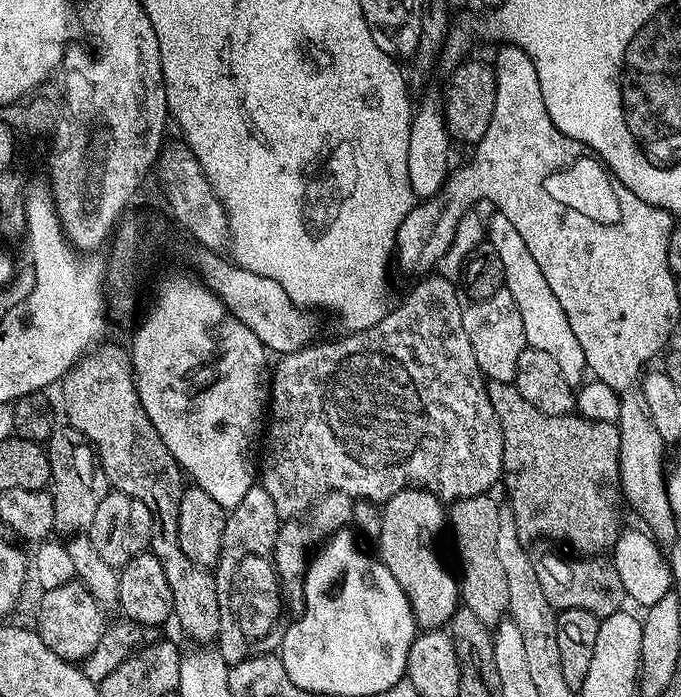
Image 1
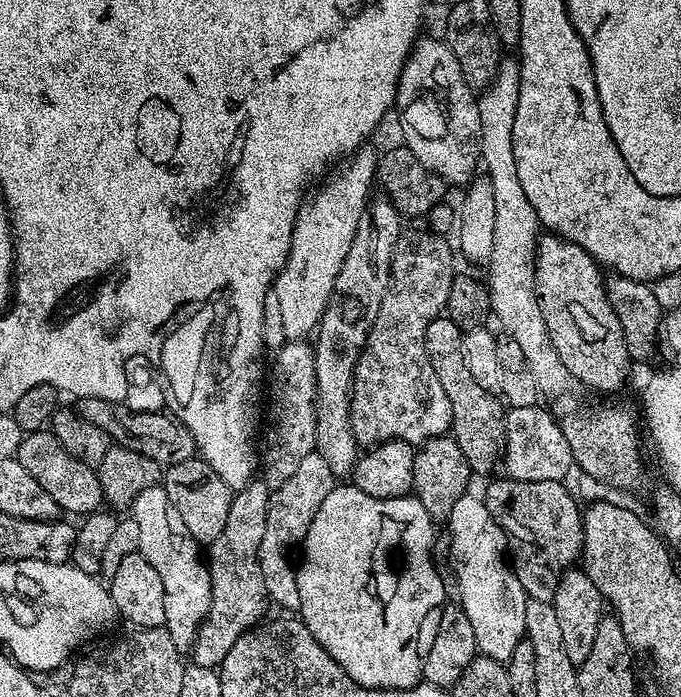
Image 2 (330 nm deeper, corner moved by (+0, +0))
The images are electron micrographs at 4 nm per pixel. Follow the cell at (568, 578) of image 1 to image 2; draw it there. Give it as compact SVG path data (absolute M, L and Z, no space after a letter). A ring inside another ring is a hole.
M496 480L482 492L486 506L510 541L510 567L530 600L551 602L560 575L581 559L584 517L577 497L558 481Z

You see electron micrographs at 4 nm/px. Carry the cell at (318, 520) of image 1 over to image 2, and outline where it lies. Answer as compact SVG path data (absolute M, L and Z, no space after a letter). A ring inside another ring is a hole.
M313 450L310 454L306 454L306 458L302 458L302 462L298 462L294 474L290 474L290 478L286 478L286 482L275 485L272 492L266 514L266 534L262 534L262 546L258 550L258 562L262 566L262 578L266 578L266 590L271 603L275 607L277 604L278 607L285 608L288 611L285 613L295 613L300 607L298 578L296 577L298 568L294 560L292 564L292 548L299 549L303 545L306 534L310 530L310 522L314 522L314 514L318 514L318 506L322 506L326 494L330 494L330 490L335 488L337 483L338 477L330 472L329 464L325 463L325 459L320 458L318 453Z

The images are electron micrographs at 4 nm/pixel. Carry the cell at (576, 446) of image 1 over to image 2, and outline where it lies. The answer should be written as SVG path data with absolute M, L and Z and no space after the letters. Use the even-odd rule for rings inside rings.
M448 315L435 316L430 326L426 326L424 350L432 364L435 380L439 382L440 389L446 394L452 407L451 435L458 442L462 454L466 454L468 467L479 469L480 448L484 448L486 455L492 456L505 447L505 405L493 393L482 390L482 386L474 382L468 367L461 362L464 354L464 332Z

